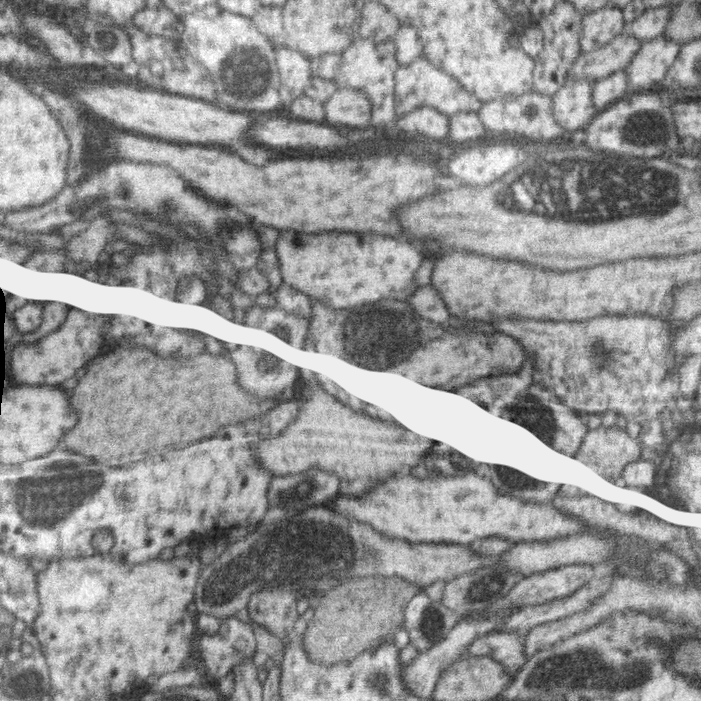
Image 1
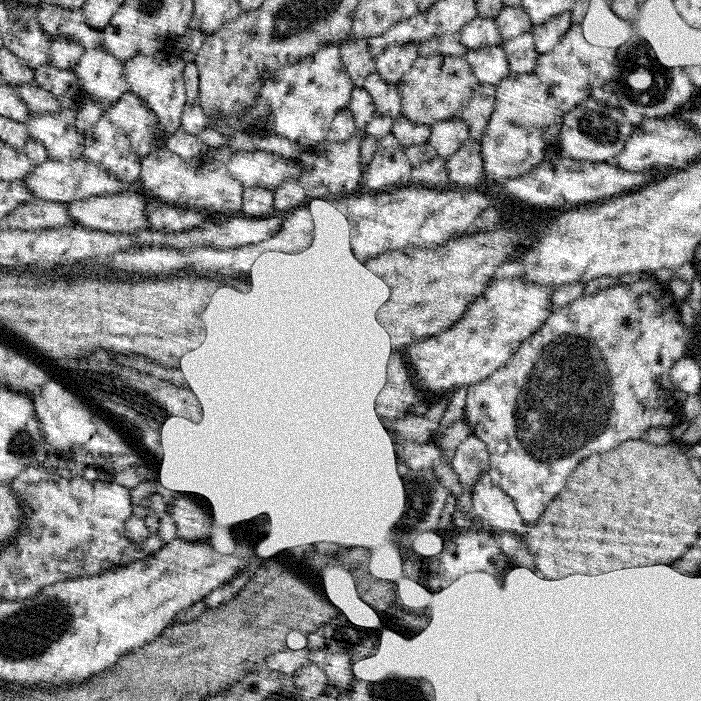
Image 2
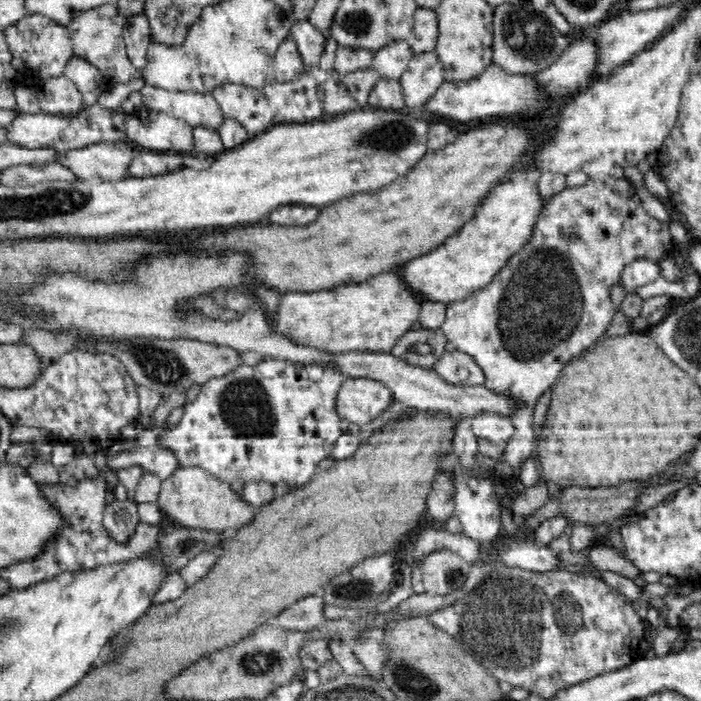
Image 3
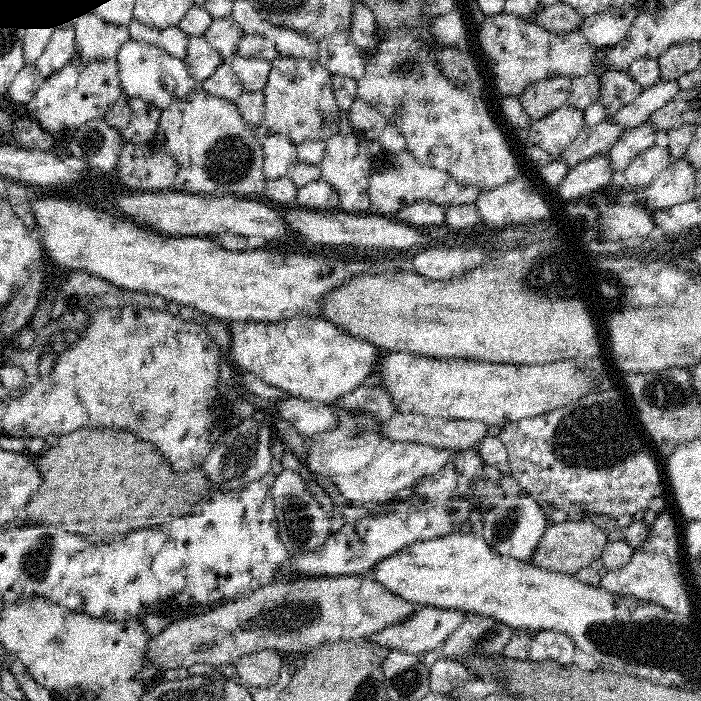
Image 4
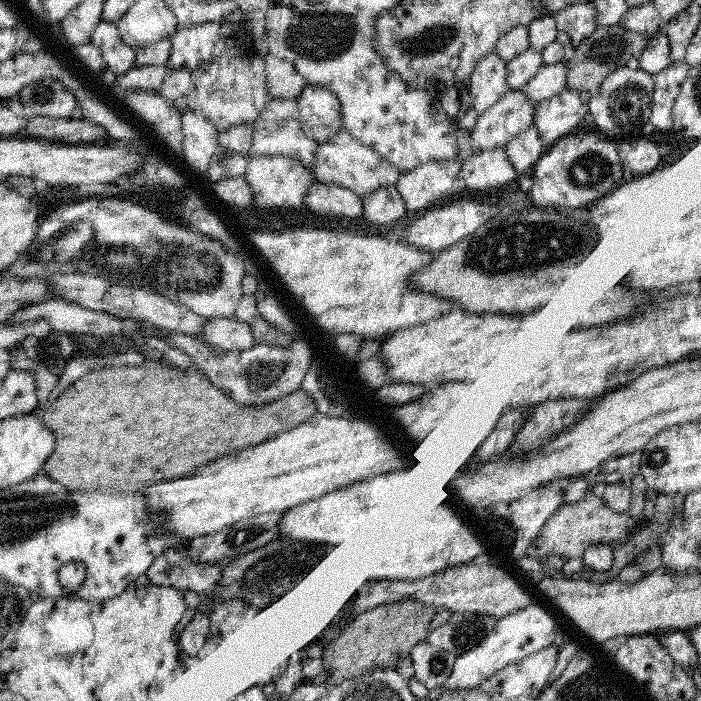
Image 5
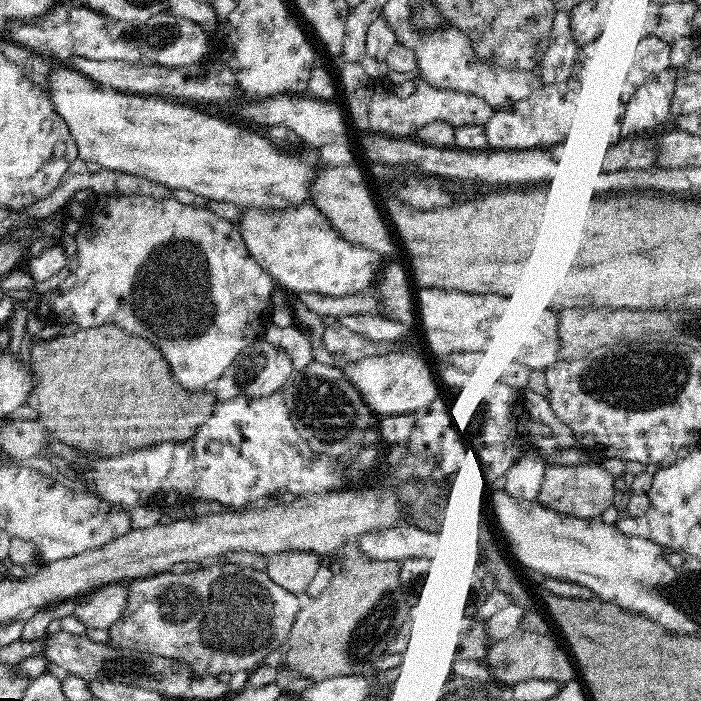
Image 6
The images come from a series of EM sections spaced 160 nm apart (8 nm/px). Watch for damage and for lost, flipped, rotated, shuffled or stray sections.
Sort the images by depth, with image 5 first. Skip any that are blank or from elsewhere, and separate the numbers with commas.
5, 1, 4, 6, 2, 3

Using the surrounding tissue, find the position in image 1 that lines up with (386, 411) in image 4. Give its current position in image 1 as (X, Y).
(405, 318)

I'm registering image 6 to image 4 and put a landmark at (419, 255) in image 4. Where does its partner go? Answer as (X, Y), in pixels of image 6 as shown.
(423, 181)

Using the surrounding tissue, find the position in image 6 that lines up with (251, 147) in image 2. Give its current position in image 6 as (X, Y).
(487, 79)

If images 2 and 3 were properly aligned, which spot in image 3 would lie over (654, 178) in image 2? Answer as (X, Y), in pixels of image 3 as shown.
(599, 84)

